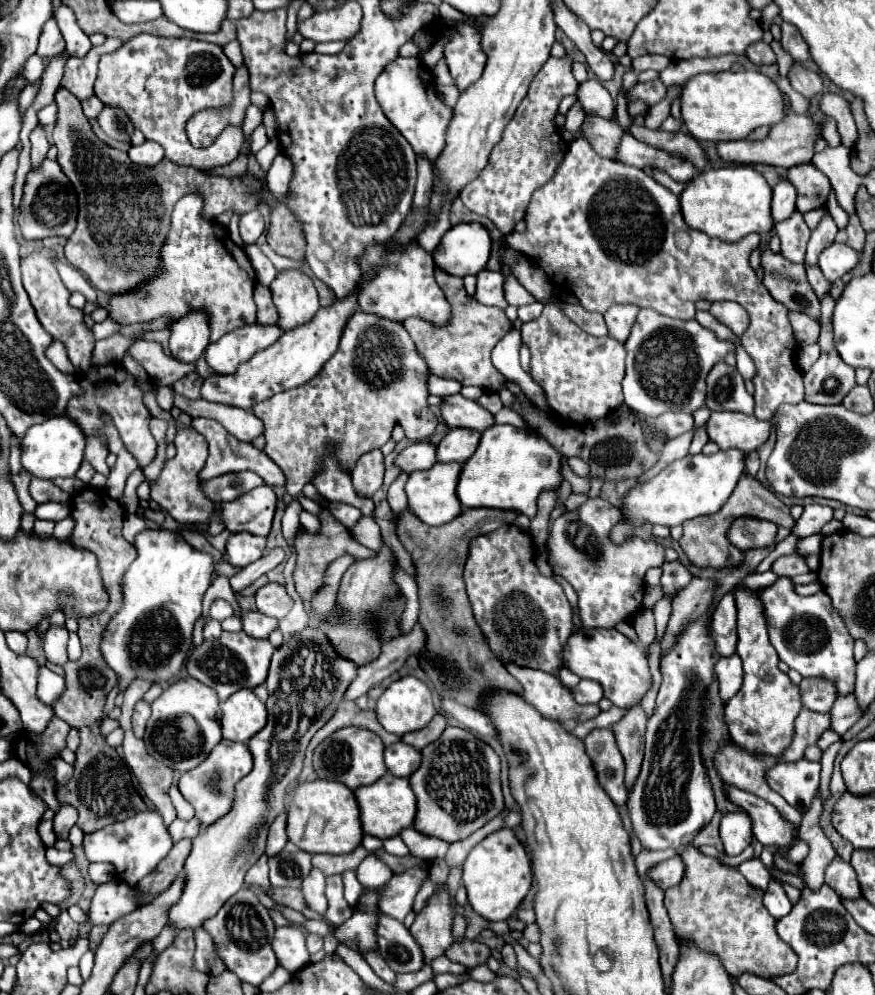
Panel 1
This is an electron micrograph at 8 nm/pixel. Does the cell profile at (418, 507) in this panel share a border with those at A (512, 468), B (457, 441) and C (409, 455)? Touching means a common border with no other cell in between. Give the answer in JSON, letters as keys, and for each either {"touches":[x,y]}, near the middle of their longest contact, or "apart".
{"A":{"touches":[456,487]},"B":{"touches":[450,461]},"C":{"touches":[424,469]}}

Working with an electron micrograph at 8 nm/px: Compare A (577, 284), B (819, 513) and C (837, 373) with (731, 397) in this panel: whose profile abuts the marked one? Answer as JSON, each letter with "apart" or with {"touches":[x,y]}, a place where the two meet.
{"A":{"touches":[753,405]},"B":"apart","C":"apart"}

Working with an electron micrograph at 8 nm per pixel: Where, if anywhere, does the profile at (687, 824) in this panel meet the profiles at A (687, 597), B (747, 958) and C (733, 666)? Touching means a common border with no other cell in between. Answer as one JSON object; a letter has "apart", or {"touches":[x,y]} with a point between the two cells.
{"A":{"touches":[682,633]},"B":{"touches":[685,845]},"C":{"touches":[715,666]}}

